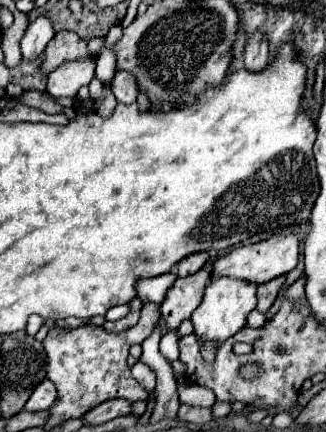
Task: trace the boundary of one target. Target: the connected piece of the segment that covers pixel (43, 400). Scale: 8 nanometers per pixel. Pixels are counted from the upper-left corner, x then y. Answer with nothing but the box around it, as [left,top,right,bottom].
[24,379,56,411]

